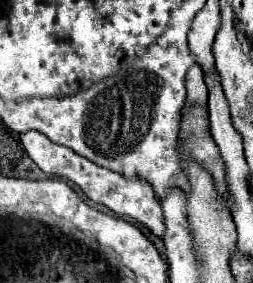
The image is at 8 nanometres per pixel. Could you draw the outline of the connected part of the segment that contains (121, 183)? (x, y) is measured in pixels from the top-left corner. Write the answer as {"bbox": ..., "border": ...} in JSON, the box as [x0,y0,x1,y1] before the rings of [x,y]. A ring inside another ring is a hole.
{"bbox":[20,130,164,238],"border":[[[30,130],[30,132],[20,134],[20,142],[24,144],[24,150],[26,150],[26,154],[30,156],[30,160],[32,160],[44,174],[58,176],[58,178],[66,178],[66,180],[74,182],[74,184],[88,196],[88,200],[110,208],[110,210],[112,210],[114,214],[118,214],[118,216],[134,218],[136,222],[144,224],[154,236],[164,238],[162,206],[160,206],[160,202],[154,198],[154,192],[152,192],[152,188],[150,188],[146,182],[142,182],[142,180],[138,180],[138,178],[124,178],[124,176],[118,174],[118,172],[108,172],[108,168],[100,168],[100,166],[96,166],[94,162],[90,162],[90,160],[82,158],[80,154],[72,152],[70,148],[60,146],[60,144],[54,144],[52,140],[48,140],[44,134],[40,134],[40,132],[36,132],[36,130]]]}

